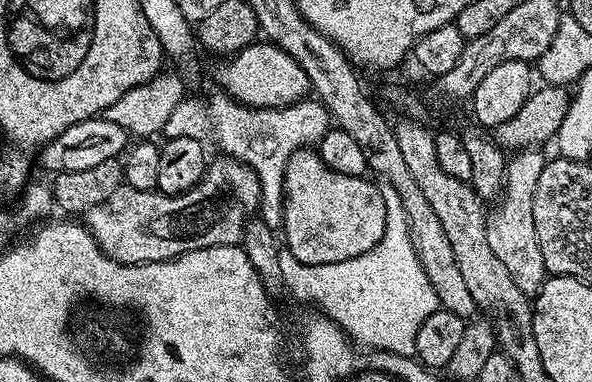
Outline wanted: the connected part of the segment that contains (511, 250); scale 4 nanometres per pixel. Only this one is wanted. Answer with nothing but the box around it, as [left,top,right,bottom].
[487,151,548,295]

